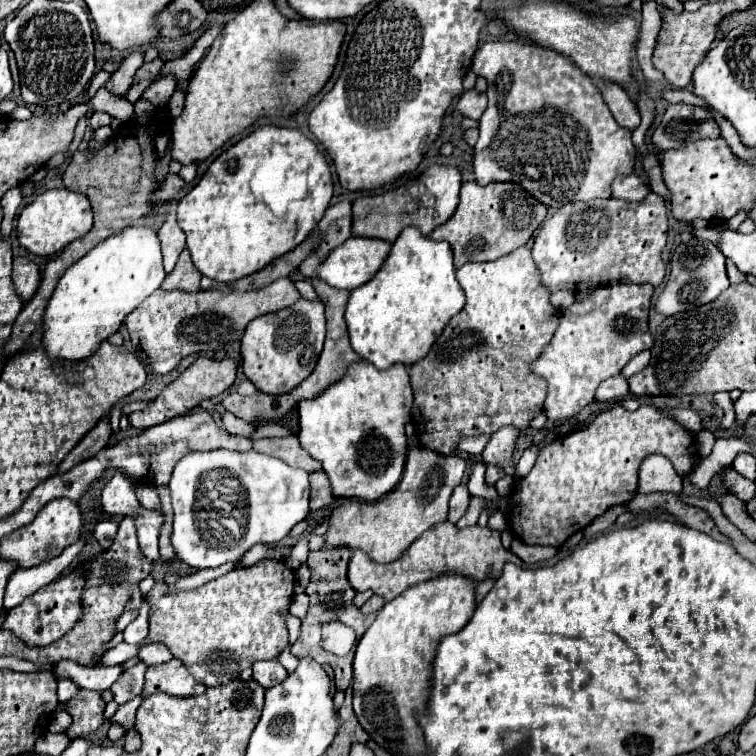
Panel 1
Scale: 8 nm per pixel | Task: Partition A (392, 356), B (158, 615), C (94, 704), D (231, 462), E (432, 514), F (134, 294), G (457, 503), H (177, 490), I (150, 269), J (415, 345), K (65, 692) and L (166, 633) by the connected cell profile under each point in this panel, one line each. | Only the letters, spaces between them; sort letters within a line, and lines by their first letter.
A J
B L
C
D H
E
F I
G
K

